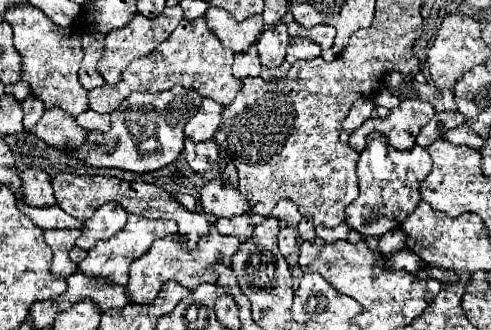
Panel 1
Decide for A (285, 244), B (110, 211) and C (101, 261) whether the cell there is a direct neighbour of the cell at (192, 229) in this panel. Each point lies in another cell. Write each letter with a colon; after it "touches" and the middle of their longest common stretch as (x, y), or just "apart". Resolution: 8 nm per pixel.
A: apart
B: touches (108, 202)
C: touches (157, 218)

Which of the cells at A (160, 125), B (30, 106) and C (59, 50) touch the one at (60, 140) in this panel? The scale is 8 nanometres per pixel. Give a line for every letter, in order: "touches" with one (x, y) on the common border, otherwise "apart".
A: touches (78, 145)
B: touches (38, 120)
C: touches (62, 109)

